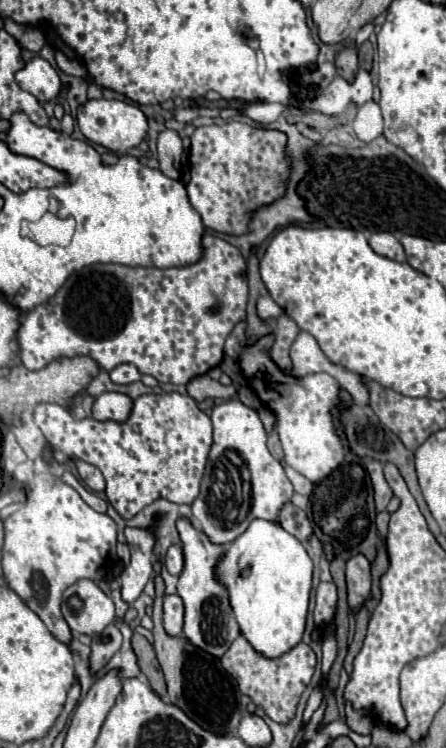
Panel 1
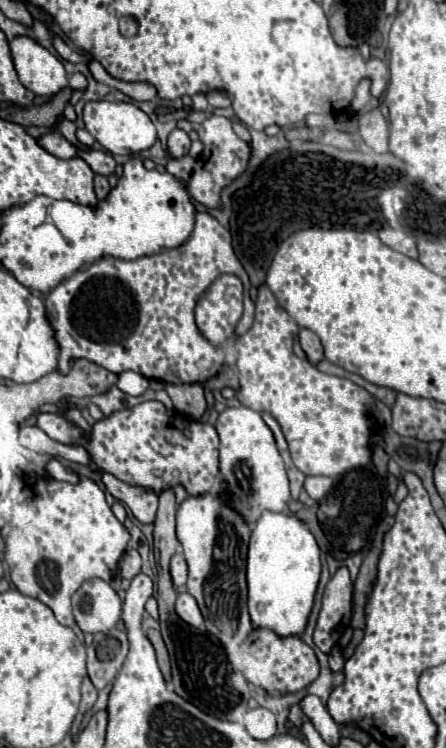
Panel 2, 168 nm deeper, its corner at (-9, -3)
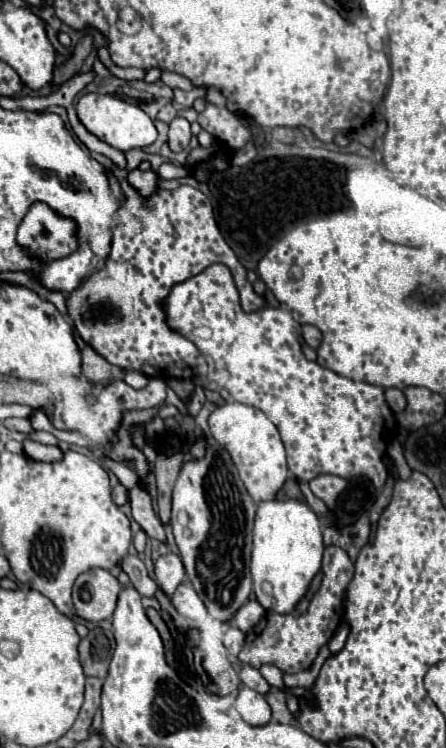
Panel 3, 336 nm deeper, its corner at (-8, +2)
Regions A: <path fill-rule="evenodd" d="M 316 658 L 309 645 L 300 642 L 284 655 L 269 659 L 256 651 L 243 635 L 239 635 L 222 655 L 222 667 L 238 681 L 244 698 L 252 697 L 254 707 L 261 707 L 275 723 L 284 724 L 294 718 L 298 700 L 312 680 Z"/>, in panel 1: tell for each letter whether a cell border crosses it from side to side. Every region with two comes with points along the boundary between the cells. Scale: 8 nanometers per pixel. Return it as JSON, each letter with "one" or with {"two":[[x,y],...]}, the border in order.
{"A":"one"}

